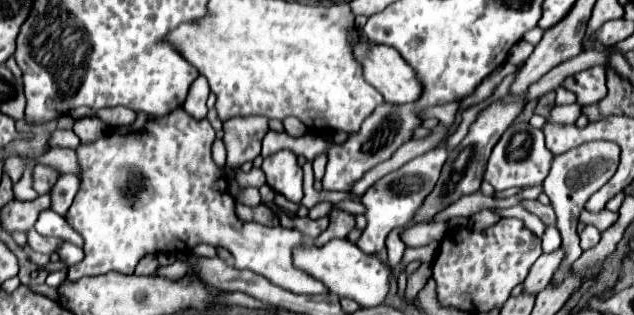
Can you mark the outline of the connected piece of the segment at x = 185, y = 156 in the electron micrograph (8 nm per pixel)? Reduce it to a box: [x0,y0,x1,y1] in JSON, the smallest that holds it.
[66,108,328,294]

